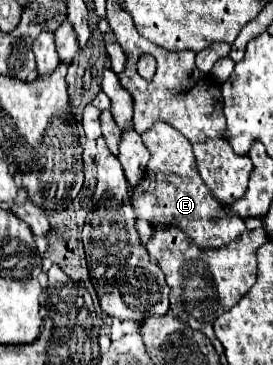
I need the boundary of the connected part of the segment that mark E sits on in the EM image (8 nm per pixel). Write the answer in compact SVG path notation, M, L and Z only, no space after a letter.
M155 123L141 137L145 147L151 151L151 159L149 167L145 169L145 179L141 179L137 191L131 191L131 205L137 217L149 221L151 227L179 227L201 249L225 247L225 239L231 241L245 233L245 221L239 215L221 209L223 205L205 187L195 167L197 163L191 143L177 129L169 127L167 123Z

